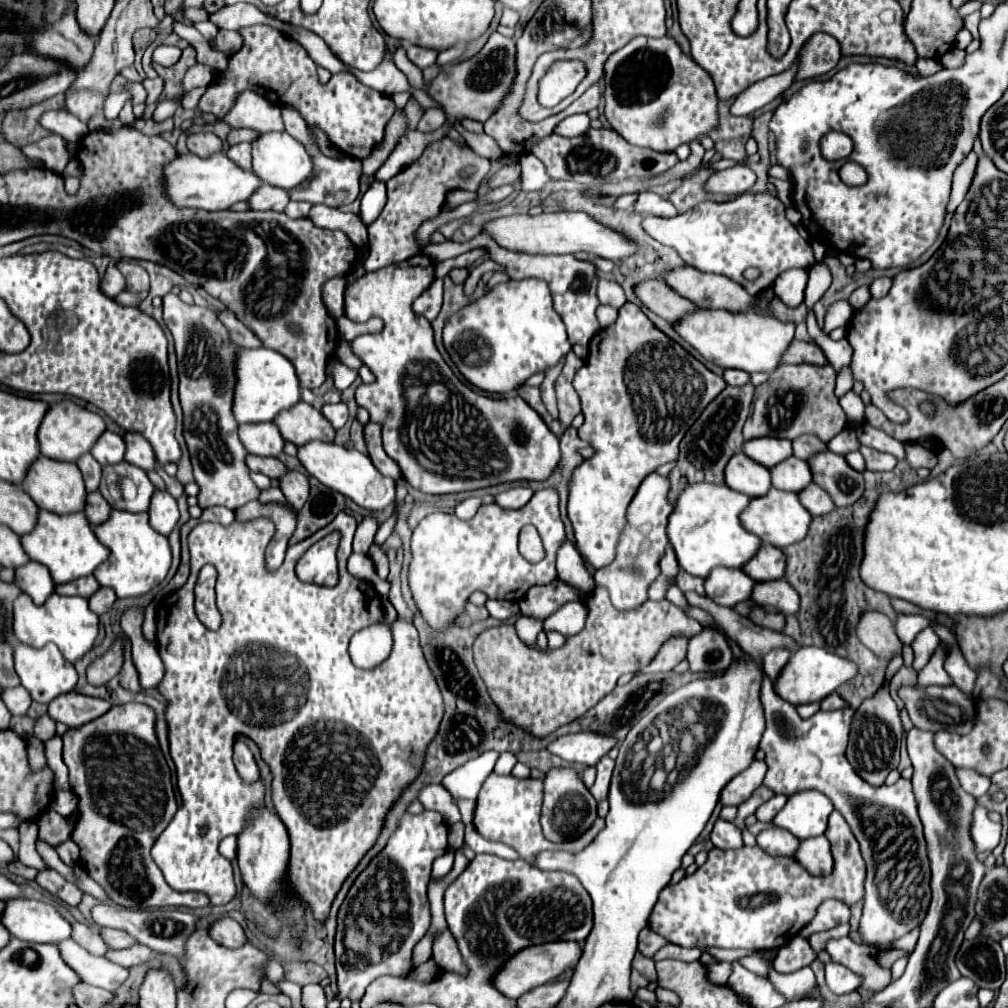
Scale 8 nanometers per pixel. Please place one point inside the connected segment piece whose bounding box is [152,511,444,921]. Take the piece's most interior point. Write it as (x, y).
(342, 742)

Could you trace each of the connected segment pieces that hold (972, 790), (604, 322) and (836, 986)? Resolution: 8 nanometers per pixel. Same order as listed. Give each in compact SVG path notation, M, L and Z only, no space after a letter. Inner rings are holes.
M958 769L958 779L960 779L960 785L962 785L962 789L966 791L966 793L970 793L972 797L982 797L982 795L986 795L988 793L988 789L990 789L990 779L988 777L984 777L984 775L978 775L978 773L974 773L974 771L966 771L966 769Z
M600 305L598 311L596 311L596 315L598 315L600 325L602 325L602 327L608 327L608 325L612 325L612 323L616 321L618 309L614 309L614 307L610 307L610 305Z
M828 961L826 963L826 985L832 993L844 995L856 991L862 985L862 975L854 975L854 971L846 969L842 963Z

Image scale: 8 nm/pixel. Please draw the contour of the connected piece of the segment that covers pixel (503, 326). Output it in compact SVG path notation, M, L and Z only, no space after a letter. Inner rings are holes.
M542 279L506 281L482 299L462 307L444 325L444 347L460 373L478 389L508 393L528 377L546 373L572 349L564 323L552 307L552 295Z

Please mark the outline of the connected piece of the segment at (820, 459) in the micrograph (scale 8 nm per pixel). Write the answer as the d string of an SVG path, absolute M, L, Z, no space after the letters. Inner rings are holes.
M824 451L814 455L808 463L814 475L814 483L828 491L838 507L850 507L862 497L866 489L864 475L854 471L842 455Z

